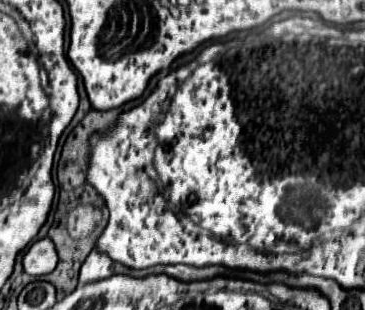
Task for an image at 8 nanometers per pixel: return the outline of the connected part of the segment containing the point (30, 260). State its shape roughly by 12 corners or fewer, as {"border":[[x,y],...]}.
{"border":[[50,238],[36,240],[24,254],[24,270],[50,274],[58,264]]}

